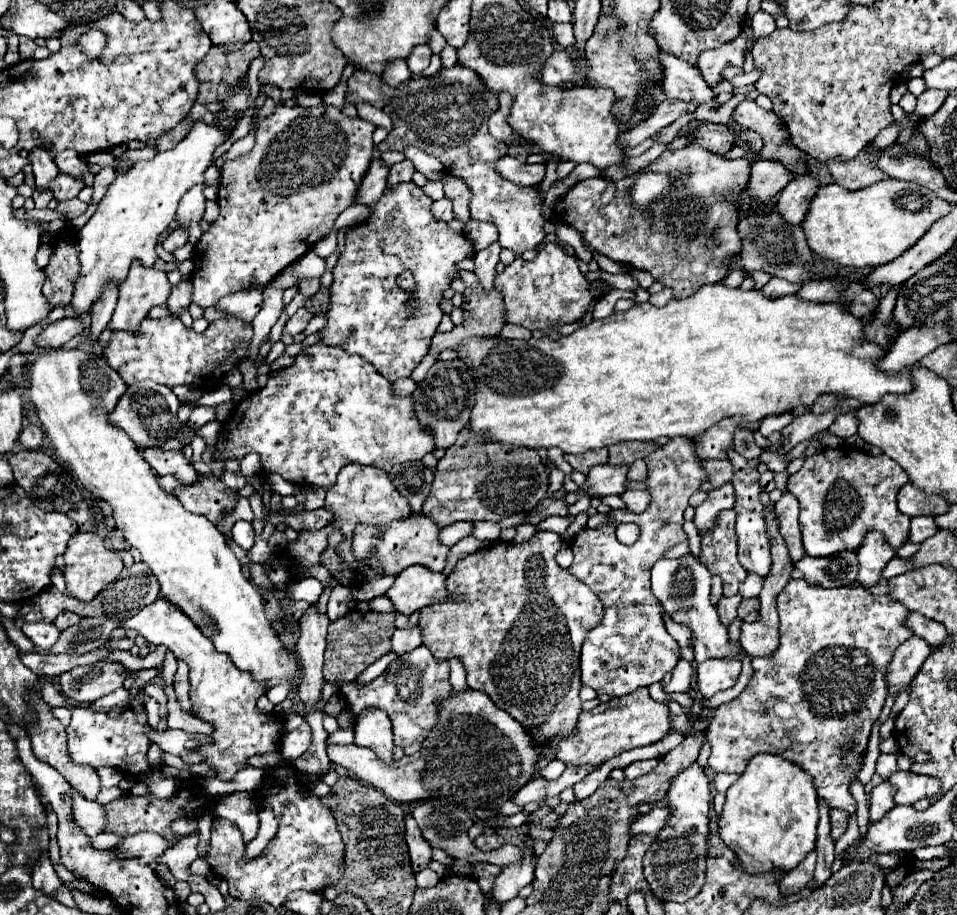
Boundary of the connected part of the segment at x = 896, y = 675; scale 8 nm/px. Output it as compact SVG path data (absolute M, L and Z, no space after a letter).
M912 636L910 640L902 642L896 648L894 658L892 658L888 672L886 672L890 694L900 692L904 686L908 686L914 680L916 672L920 670L922 662L928 658L930 650L932 648L920 636Z

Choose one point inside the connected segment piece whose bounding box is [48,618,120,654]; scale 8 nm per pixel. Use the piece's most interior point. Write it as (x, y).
(89, 633)

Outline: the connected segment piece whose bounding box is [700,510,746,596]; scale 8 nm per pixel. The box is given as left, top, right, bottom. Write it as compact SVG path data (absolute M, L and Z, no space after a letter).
M724 510L716 526L702 536L700 562L724 580L724 596L734 596L746 578L746 570L736 558L736 512Z

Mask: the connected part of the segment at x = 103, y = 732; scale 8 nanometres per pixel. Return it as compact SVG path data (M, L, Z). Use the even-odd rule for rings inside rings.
M76 706L72 708L72 720L66 728L68 754L74 760L74 764L88 764L92 768L112 766L128 778L146 776L150 770L146 758L146 750L150 746L146 726L150 726L146 710L136 712L134 708L128 706L120 716L112 718L108 716L108 712L94 710L92 706Z

